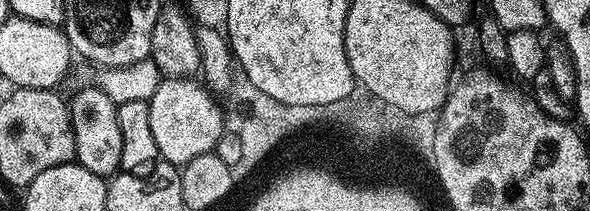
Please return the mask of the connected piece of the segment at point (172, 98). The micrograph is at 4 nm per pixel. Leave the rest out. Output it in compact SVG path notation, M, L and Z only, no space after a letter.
M196 78L161 79L148 105L150 126L154 140L158 142L160 160L166 164L183 166L198 158L198 154L213 151L226 130L224 114L217 97Z

